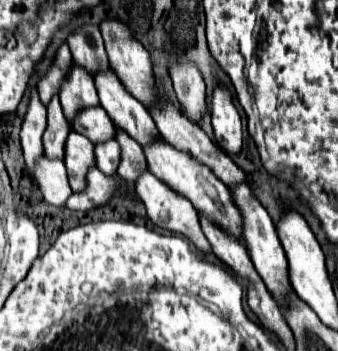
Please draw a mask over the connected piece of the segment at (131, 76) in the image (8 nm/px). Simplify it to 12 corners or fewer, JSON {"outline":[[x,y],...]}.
{"outline":[[120,21],[100,31],[112,71],[144,107],[156,93],[148,51]]}

